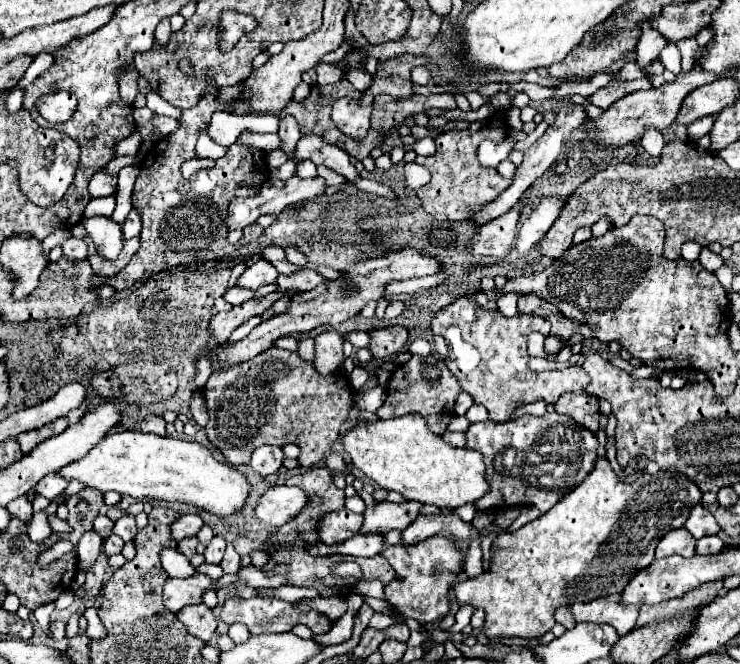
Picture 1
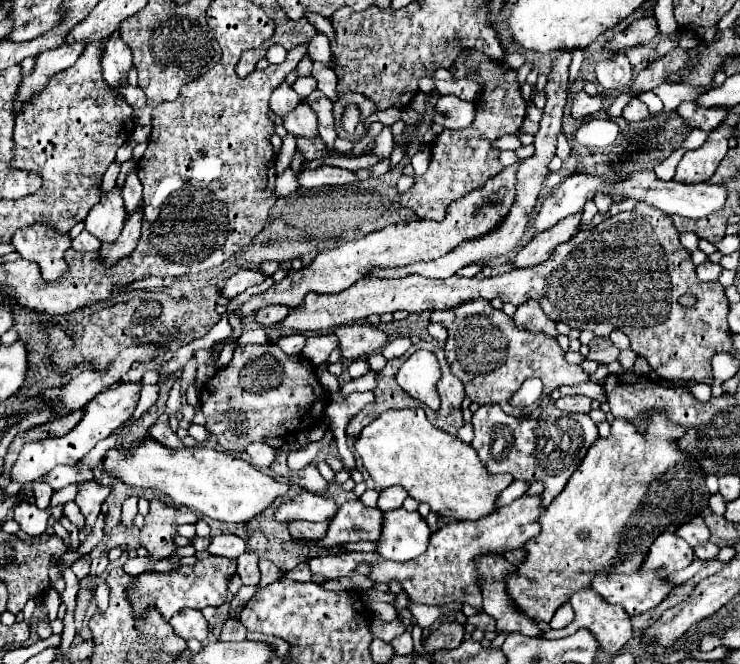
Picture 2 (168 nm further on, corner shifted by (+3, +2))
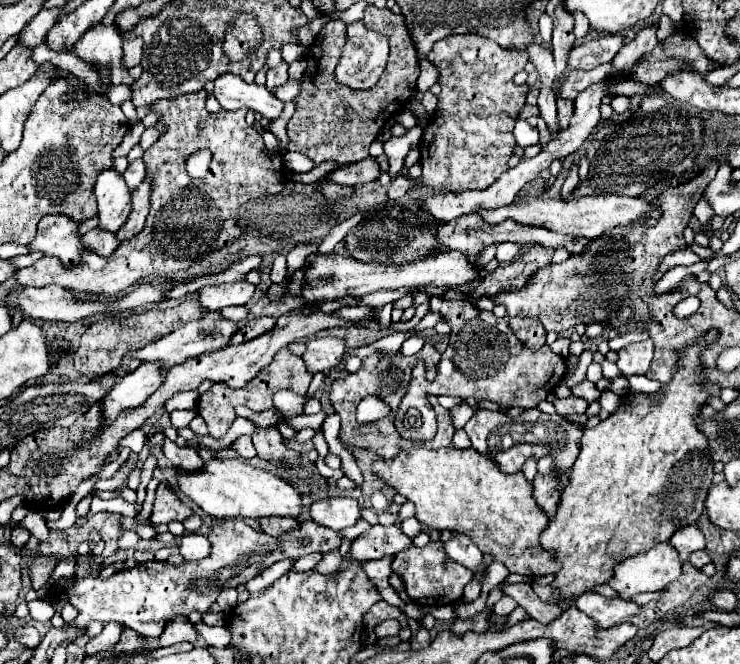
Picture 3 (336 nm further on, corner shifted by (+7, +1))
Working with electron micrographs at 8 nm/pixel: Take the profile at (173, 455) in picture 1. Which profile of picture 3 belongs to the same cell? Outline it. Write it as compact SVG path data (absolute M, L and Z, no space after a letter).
M218 458L210 460L204 464L202 472L182 474L180 490L186 496L190 496L206 514L218 520L234 520L234 518L260 520L268 516L298 518L302 514L302 498L292 484L240 460L218 460Z

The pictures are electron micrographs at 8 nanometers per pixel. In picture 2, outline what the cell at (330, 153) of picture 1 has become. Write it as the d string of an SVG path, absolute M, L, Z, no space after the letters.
M300 101L290 115L284 119L286 131L290 131L294 137L304 137L314 141L318 137L318 117L316 111L310 107L308 101Z

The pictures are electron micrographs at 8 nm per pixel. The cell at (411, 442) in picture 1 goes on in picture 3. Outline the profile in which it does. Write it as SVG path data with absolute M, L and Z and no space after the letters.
M454 446L440 448L440 450L426 450L426 448L414 448L414 450L402 450L394 460L376 460L374 472L384 478L392 488L396 488L406 500L410 500L416 506L416 518L420 514L422 524L426 524L432 530L442 528L458 528L458 532L472 538L472 542L486 554L492 554L496 562L502 562L510 572L522 574L528 578L538 578L546 574L554 574L562 568L562 564L554 558L552 550L544 550L540 546L538 536L546 528L546 514L534 500L534 486L524 478L522 472L516 474L504 474L494 460L488 456L482 456L474 448L458 450Z

